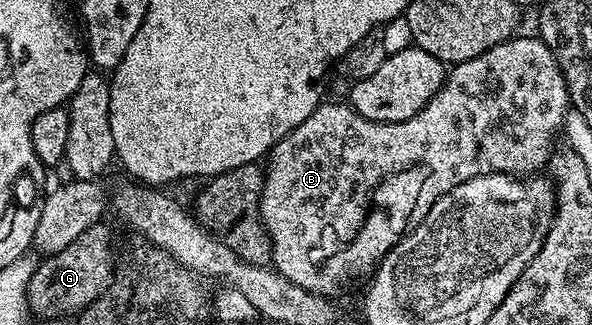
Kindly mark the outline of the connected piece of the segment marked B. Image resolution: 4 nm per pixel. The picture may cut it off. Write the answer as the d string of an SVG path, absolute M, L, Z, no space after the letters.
M520 37L509 38L508 41L490 48L485 54L474 60L455 63L451 67L442 89L417 114L410 116L410 120L401 122L366 120L366 116L359 114L347 101L328 102L328 100L324 100L321 101L317 110L310 112L310 116L306 116L306 120L302 120L302 124L298 124L298 128L294 128L286 136L282 136L282 140L278 140L278 144L274 144L266 155L264 187L260 197L260 219L264 221L264 227L272 241L271 265L274 269L282 276L286 276L286 280L306 288L312 294L333 296L332 294L338 293L351 280L352 274L356 278L362 277L363 274L371 275L382 259L398 245L400 239L405 238L418 224L422 224L422 220L428 215L430 208L434 208L434 204L439 198L446 196L446 192L458 188L458 184L466 184L466 180L481 178L483 174L532 176L543 171L552 156L554 149L552 141L555 140L556 134L558 138L561 133L564 118L567 117L570 109L568 84L554 52L550 52L550 48L541 42L539 37Z

